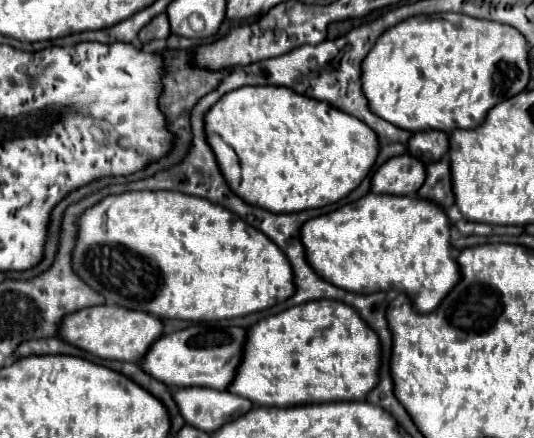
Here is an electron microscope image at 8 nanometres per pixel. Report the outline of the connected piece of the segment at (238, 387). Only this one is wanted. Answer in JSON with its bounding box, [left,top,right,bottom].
[230,301,380,407]

